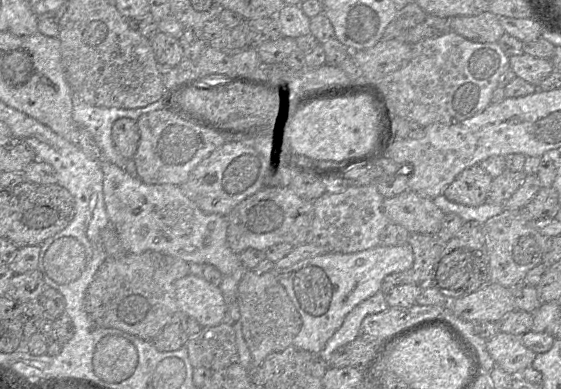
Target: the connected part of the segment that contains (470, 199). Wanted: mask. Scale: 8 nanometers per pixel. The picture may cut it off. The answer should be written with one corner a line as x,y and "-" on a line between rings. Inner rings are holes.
480,164
464,169
446,187
443,194
452,202
478,207
487,200
493,178

